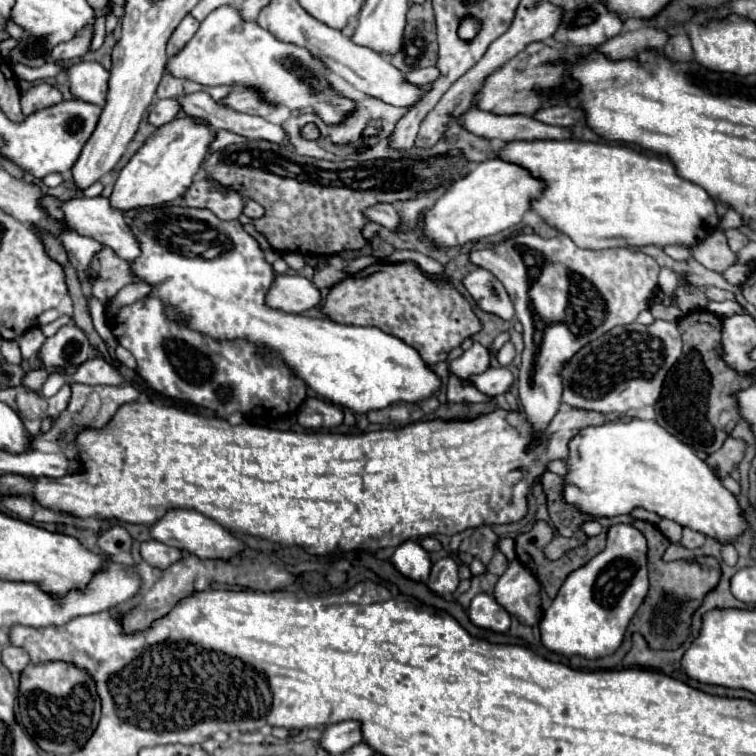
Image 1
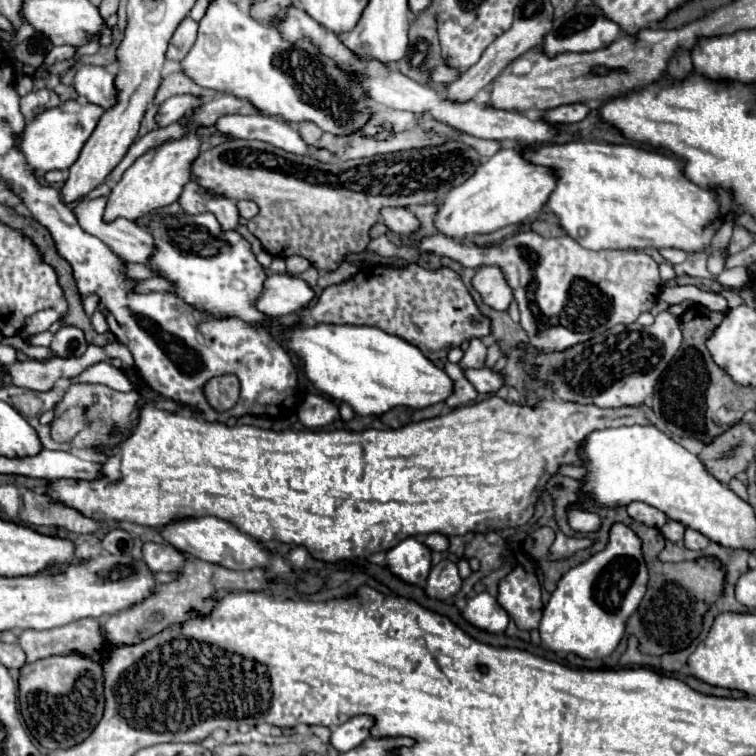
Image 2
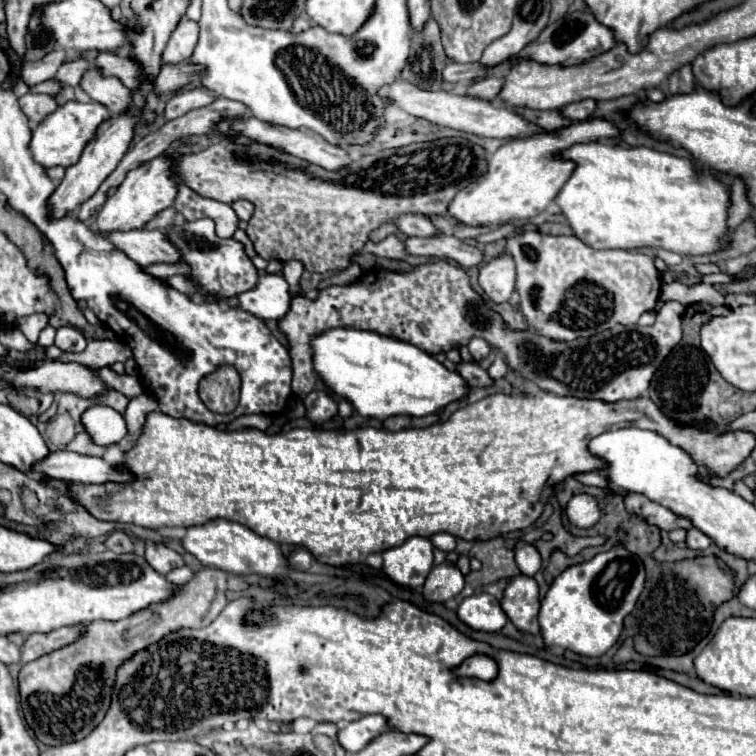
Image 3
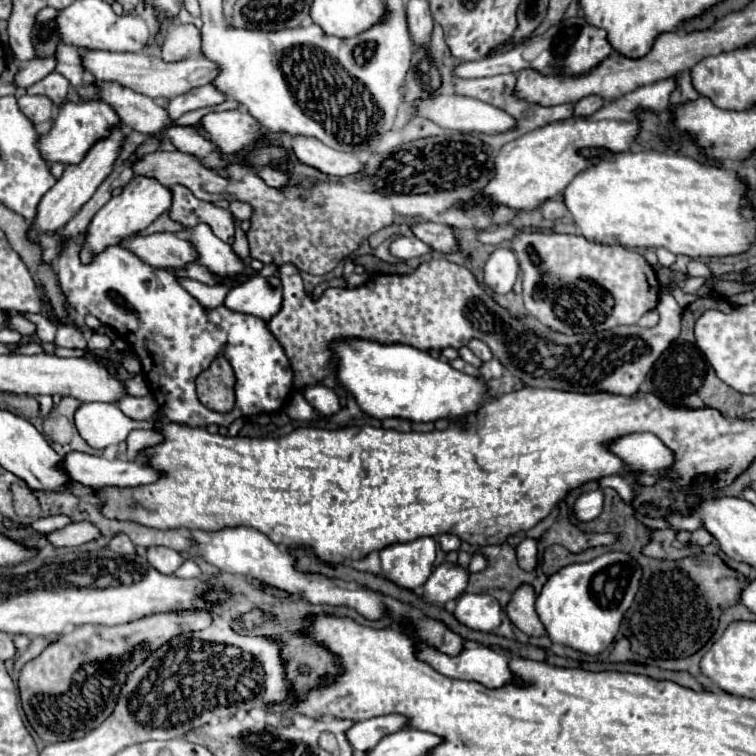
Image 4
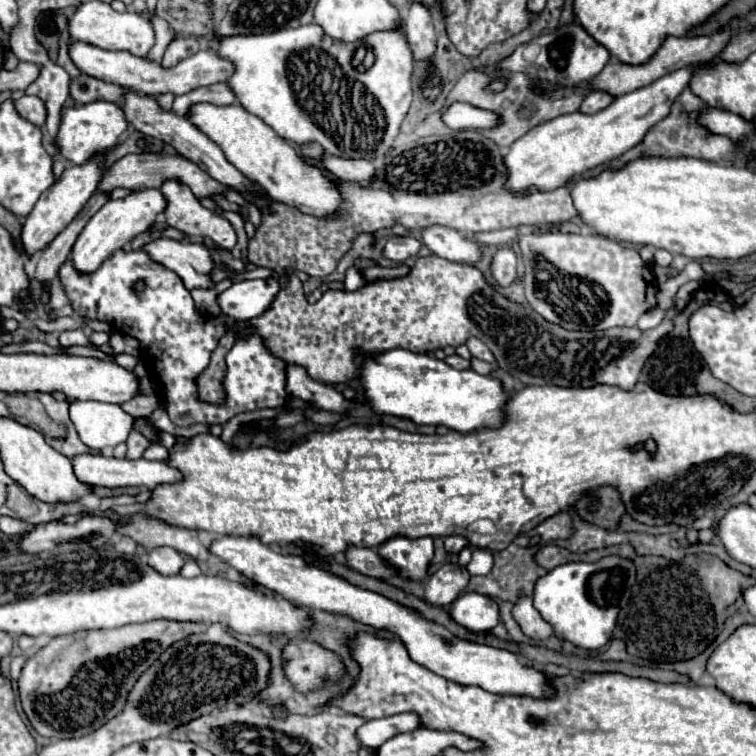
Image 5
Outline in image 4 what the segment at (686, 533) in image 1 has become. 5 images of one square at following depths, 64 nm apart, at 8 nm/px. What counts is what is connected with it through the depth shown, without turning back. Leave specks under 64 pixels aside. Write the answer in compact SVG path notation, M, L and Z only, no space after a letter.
M698 528L698 530L692 532L692 538L690 538L692 546L706 546L710 542L712 542L712 536L704 528Z

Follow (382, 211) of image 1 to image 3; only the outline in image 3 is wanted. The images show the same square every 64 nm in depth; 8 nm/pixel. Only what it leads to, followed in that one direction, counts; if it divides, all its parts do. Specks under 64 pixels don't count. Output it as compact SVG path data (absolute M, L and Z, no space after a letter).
M404 214L404 216L396 216L394 224L398 226L400 232L404 232L406 236L432 236L438 234L432 226L432 222L426 216L416 216L416 214Z

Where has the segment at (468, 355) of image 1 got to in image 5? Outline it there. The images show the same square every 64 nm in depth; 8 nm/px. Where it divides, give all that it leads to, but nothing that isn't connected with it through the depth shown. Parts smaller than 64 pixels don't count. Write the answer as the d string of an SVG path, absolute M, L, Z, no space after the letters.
M470 338L470 340L466 342L466 346L468 346L468 350L472 352L474 358L478 358L478 360L486 360L486 362L494 362L492 352L488 350L488 346L486 346L482 340L478 340L478 338Z

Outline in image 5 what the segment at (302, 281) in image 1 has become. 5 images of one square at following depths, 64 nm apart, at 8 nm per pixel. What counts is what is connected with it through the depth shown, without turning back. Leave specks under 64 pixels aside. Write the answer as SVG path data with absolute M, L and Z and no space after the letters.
M272 276L268 280L244 280L222 292L218 304L224 314L236 320L250 320L272 306L276 292L280 292L280 282Z

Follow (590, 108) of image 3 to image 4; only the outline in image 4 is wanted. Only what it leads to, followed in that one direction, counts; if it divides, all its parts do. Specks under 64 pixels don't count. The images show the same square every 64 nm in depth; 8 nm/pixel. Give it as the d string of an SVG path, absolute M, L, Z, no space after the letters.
M588 96L584 100L578 100L574 104L574 116L590 116L596 110L600 110L602 104L604 104L604 98L600 98L600 96Z

